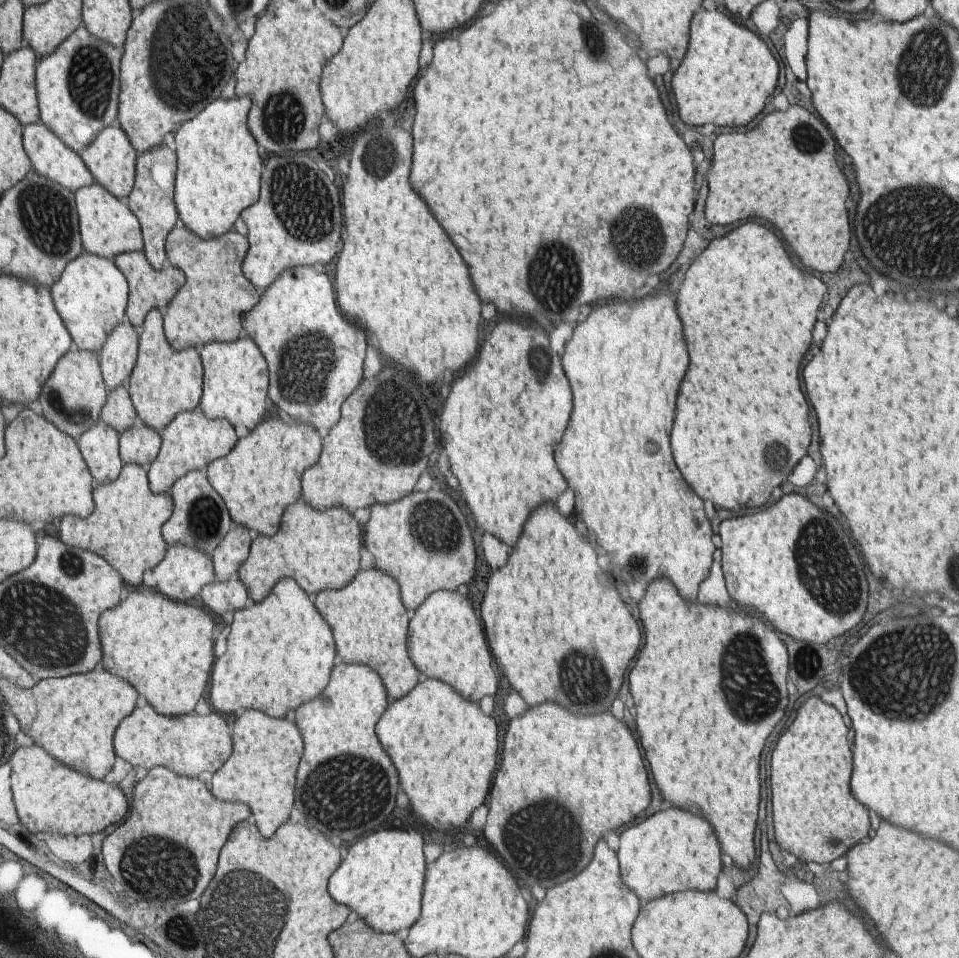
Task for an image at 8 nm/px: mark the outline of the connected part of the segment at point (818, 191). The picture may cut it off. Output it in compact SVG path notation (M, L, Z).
M791 102L787 110L776 110L764 116L763 120L757 126L754 126L752 130L724 132L724 134L717 136L713 144L714 159L713 165L707 174L709 191L705 202L705 217L708 222L730 226L730 224L736 224L736 222L742 222L742 220L752 220L754 216L760 216L756 220L766 220L772 226L776 226L776 230L784 236L784 240L787 240L788 246L792 248L792 252L798 256L804 266L808 266L812 270L818 270L818 272L836 272L842 266L844 256L850 248L850 240L852 240L850 218L848 218L848 210L846 210L846 198L850 196L850 186L848 186L848 180L844 178L842 170L836 166L836 142L830 136L828 128L822 124L822 120L818 120L814 114L811 114L802 106Z

